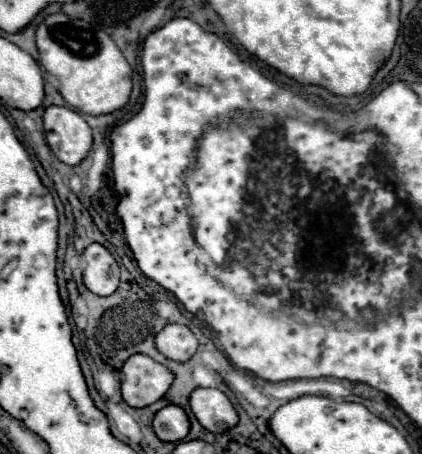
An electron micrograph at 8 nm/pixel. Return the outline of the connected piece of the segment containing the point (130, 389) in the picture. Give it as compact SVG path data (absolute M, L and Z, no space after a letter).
M133 354L121 368L121 396L131 408L145 408L165 396L173 374L145 354Z

